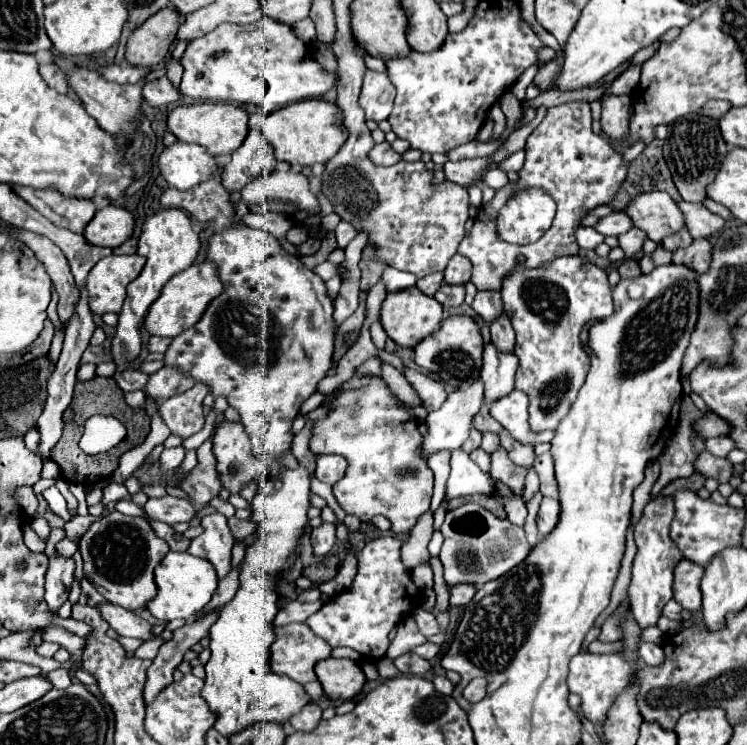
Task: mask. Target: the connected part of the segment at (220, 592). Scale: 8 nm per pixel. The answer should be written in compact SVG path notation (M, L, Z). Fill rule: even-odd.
M237 565L237 567L235 567L227 577L223 577L223 579L219 581L217 593L212 596L212 599L207 606L196 615L197 617L200 617L209 611L214 611L221 607L221 605L229 603L229 601L235 597L237 589L239 589L239 573L241 573L241 565Z

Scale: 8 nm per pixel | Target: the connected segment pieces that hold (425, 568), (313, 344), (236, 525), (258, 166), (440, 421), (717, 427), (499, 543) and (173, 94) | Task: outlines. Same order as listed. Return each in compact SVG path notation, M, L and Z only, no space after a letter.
M429 562L418 565L411 572L413 582L421 589L432 589L434 586L433 571Z
M229 227L209 239L207 259L217 265L225 291L213 299L203 313L203 319L177 335L165 353L165 365L177 365L197 381L211 387L213 395L225 395L229 405L241 415L247 435L251 437L253 455L267 463L269 477L275 481L283 465L279 457L291 453L293 431L291 423L297 417L301 403L315 393L317 383L331 367L333 355L333 303L325 293L325 283L313 271L305 269L299 257L287 253L281 243L267 231L253 227Z
M229 517L229 529L233 533L233 537L237 539L245 539L249 535L253 535L257 531L257 523L253 519L247 519L247 521L241 521L237 517Z
M259 127L251 129L243 145L231 153L231 161L223 167L221 183L229 193L241 191L247 183L255 181L259 175L275 171L273 147L263 141Z
M473 383L465 389L449 393L443 407L427 415L429 433L423 439L423 457L435 451L459 449L471 431L471 419L483 405L483 383Z
M711 413L711 415L705 415L701 421L695 423L695 429L703 435L703 437L725 437L729 435L729 425L725 419L721 419L719 415Z
M465 503L447 513L441 533L445 537L439 559L445 569L445 581L449 585L475 583L483 585L491 579L499 579L515 565L519 565L531 551L525 531L511 525L507 519L499 519L479 503Z
M167 77L153 79L153 81L147 81L143 85L143 99L151 107L161 107L161 105L175 103L179 99L179 95L181 95L179 87L175 87Z

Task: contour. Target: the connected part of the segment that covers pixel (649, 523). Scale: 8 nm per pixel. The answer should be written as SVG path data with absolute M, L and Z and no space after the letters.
M659 495L657 499L651 499L647 503L639 525L635 527L637 555L633 559L631 585L629 585L627 593L629 593L629 603L631 603L631 615L641 629L655 627L659 617L663 615L663 607L673 597L673 591L671 591L673 569L683 559L681 551L669 539L669 523L671 523L673 515L675 515L675 507L671 503L671 497Z

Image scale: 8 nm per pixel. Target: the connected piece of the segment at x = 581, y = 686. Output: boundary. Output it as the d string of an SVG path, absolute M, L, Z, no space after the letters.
M579 653L569 663L569 677L567 685L571 693L577 693L583 699L583 711L593 723L603 723L609 707L621 695L621 691L629 685L633 669L623 653Z

